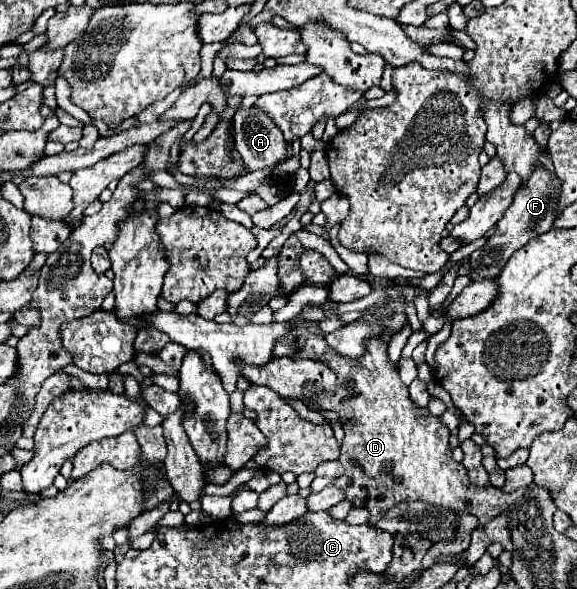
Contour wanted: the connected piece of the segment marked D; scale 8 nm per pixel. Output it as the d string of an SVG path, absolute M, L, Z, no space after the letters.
M294 317L290 325L292 329L288 335L276 341L272 357L312 359L330 367L338 377L334 391L324 391L310 383L306 389L318 405L338 413L342 429L346 431L338 457L346 471L334 485L346 491L346 499L354 503L354 507L364 507L372 513L372 519L380 519L384 507L420 499L432 505L452 507L456 513L468 511L476 515L480 523L490 523L528 493L530 487L504 493L492 485L476 487L470 481L464 465L452 459L452 449L448 445L450 431L440 423L440 417L418 407L410 399L408 387L400 381L398 367L390 363L386 353L388 345L382 339L366 339L364 355L360 359L348 359L328 347L318 323Z

